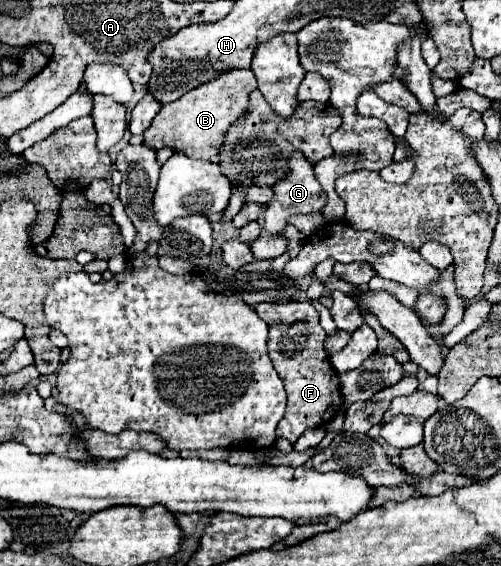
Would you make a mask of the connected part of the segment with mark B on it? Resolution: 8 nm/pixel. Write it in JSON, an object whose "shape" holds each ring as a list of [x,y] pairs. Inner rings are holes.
{"shape":[[[232,68],[218,76],[218,80],[210,80],[190,92],[186,92],[176,102],[162,106],[156,114],[152,126],[144,132],[144,144],[148,148],[160,150],[162,146],[170,146],[176,152],[182,152],[190,158],[214,160],[222,148],[224,136],[232,124],[236,124],[248,112],[248,96],[256,88],[256,76],[252,70]]]}

